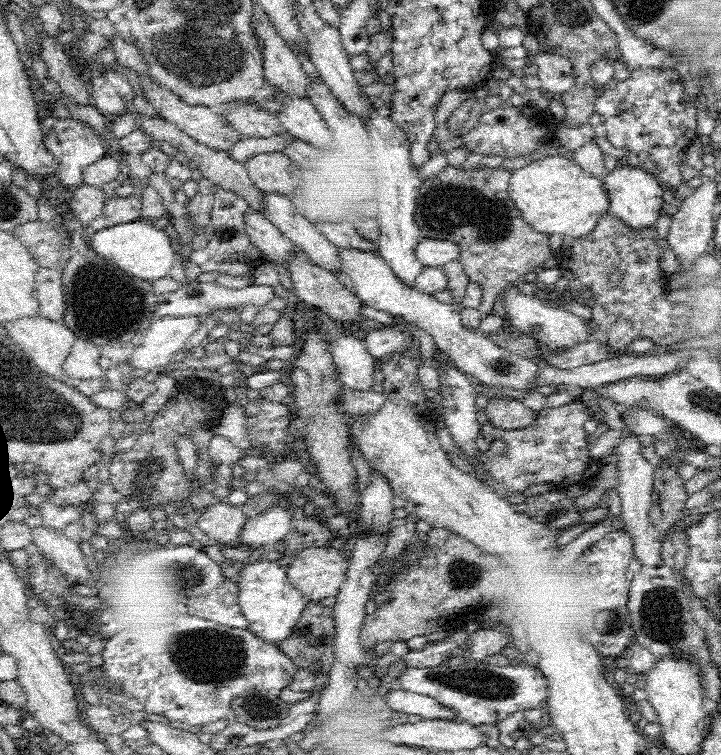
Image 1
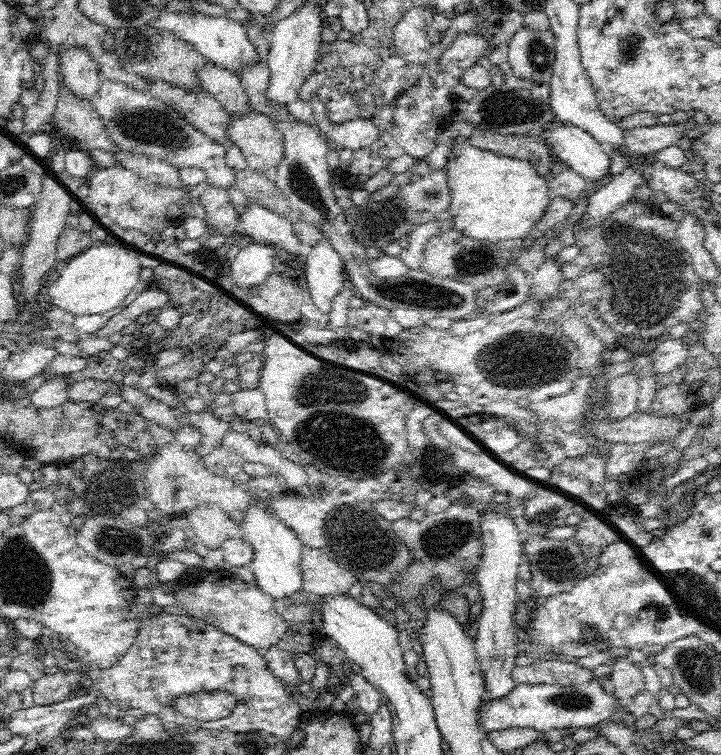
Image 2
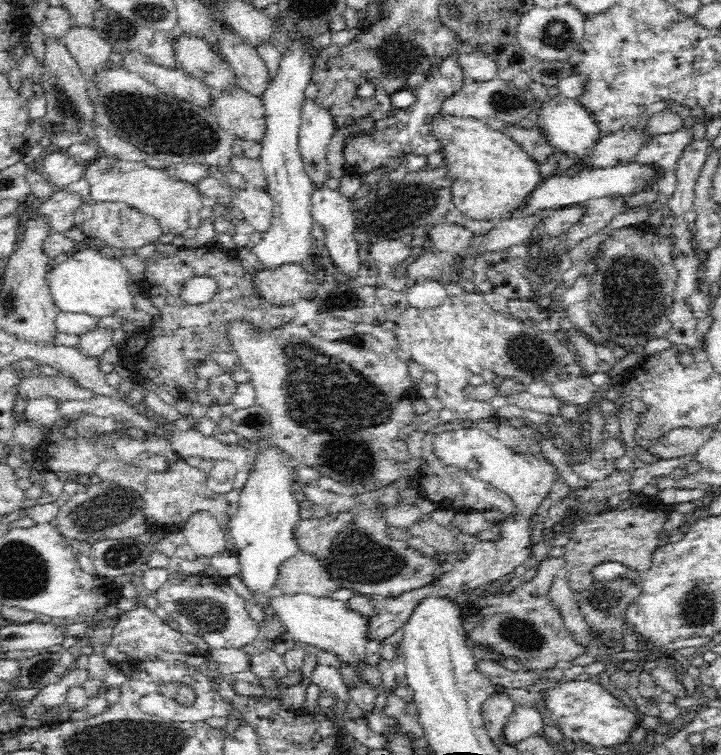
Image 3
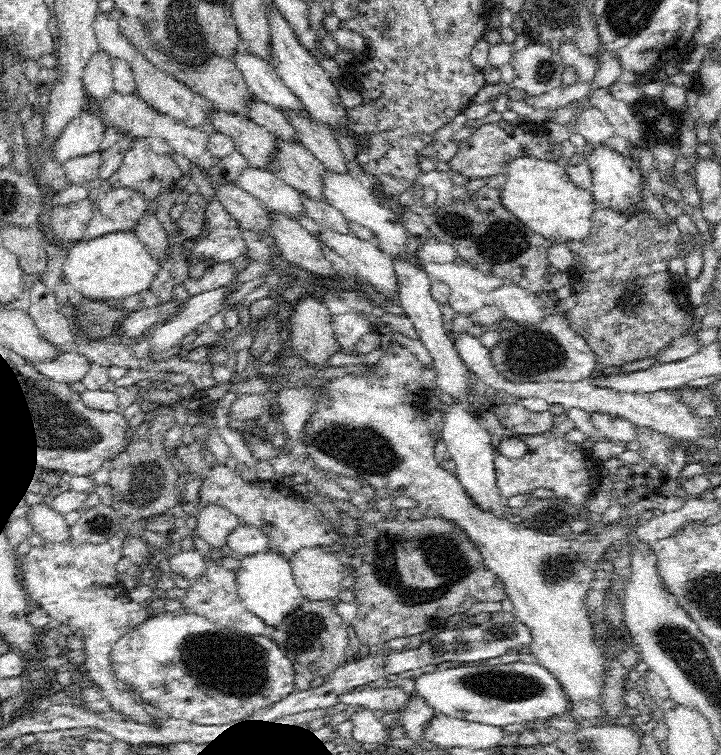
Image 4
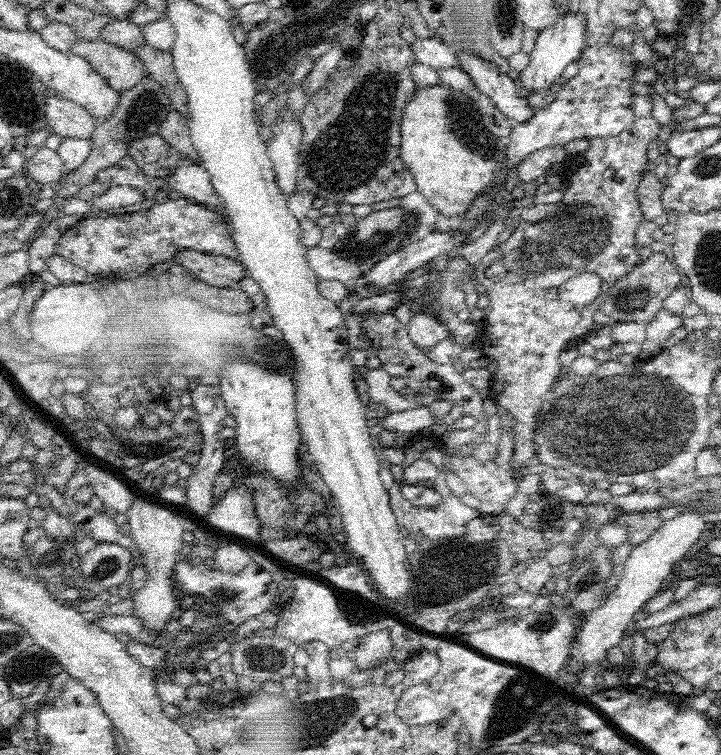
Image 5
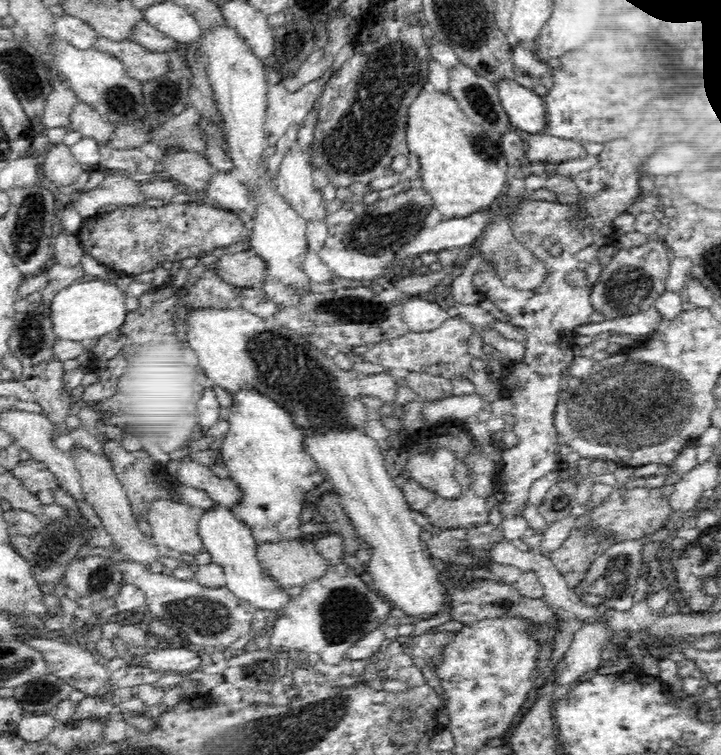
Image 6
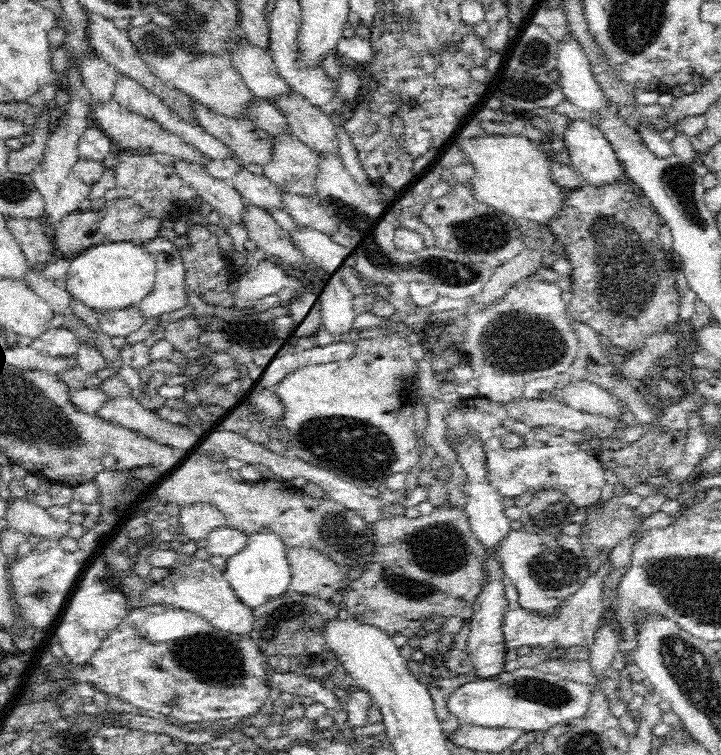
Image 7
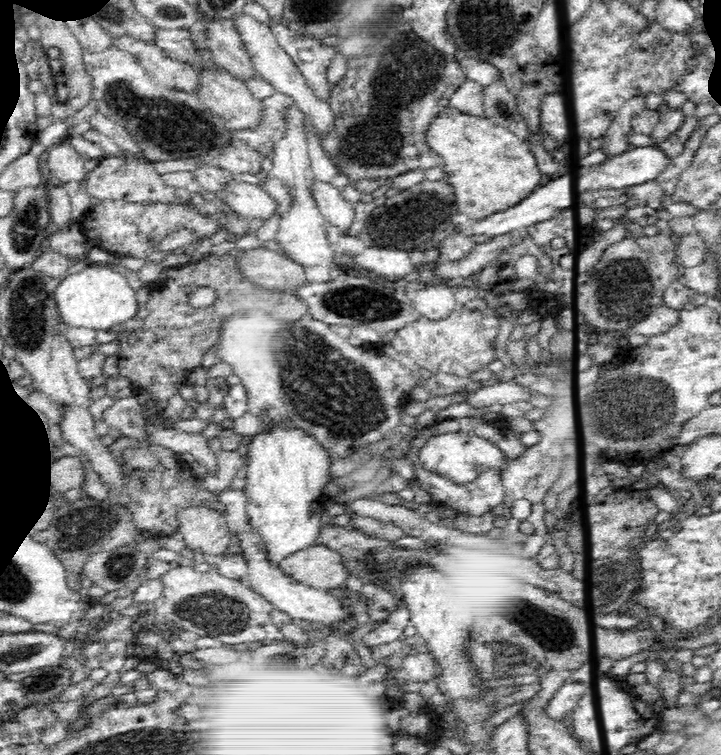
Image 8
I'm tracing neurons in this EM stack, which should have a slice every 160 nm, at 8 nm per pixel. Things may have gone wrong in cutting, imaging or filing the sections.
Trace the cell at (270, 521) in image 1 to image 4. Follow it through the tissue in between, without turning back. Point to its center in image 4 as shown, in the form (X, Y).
(244, 541)

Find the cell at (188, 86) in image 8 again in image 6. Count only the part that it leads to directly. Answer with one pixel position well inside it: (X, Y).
(143, 66)

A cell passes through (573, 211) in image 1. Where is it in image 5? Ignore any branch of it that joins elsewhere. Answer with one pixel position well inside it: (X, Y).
(452, 156)

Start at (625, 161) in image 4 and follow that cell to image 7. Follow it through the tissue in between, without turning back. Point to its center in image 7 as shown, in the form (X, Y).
(594, 160)

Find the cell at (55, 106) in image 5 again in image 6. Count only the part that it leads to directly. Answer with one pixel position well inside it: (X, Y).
(84, 119)

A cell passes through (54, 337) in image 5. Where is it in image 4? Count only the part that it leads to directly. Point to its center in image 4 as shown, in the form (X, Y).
(108, 270)

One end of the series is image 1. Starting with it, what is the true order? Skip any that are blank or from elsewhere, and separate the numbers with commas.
1, 4, 7, 2, 3, 8, 6, 5

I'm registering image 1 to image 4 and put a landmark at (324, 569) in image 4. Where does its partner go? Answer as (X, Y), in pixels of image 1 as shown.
(327, 571)

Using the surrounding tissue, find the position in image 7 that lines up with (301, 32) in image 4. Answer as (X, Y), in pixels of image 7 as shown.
(322, 46)

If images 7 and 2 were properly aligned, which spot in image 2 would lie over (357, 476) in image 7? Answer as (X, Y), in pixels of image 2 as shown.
(361, 473)

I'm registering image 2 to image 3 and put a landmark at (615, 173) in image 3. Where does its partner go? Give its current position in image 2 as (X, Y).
(613, 173)

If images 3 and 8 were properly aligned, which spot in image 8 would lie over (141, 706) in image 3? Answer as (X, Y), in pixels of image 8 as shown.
(150, 715)

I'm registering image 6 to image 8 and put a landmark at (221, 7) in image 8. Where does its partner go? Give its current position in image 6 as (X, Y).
(224, 10)

